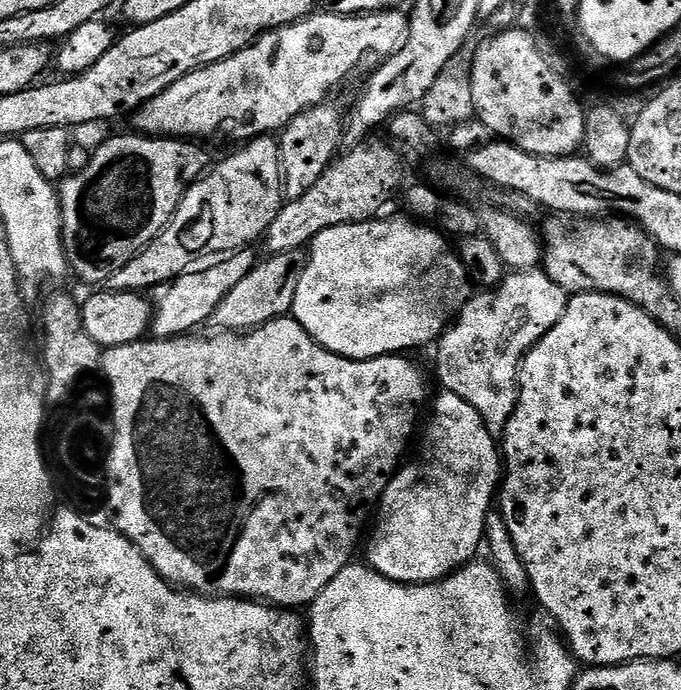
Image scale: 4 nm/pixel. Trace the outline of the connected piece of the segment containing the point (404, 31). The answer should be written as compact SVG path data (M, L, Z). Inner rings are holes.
M327 10L321 13L321 16L311 14L295 24L265 32L256 43L230 58L178 78L178 82L166 86L162 94L136 109L135 131L153 138L200 138L196 136L216 136L224 128L226 135L240 140L236 142L279 133L291 120L298 118L298 114L321 107L327 101L324 99L339 84L346 83L367 60L383 62L394 55L408 36L409 17L405 13L403 16L400 10L356 16L339 16Z

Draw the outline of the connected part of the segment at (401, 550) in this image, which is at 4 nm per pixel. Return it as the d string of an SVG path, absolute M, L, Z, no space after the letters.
M447 390L441 393L430 404L432 425L424 436L421 460L405 463L386 486L375 517L376 529L368 544L368 567L399 584L432 584L469 563L479 548L481 551L486 518L493 511L502 483L502 452L497 437L496 440L492 437L489 425L480 417L480 411L458 398L458 394Z

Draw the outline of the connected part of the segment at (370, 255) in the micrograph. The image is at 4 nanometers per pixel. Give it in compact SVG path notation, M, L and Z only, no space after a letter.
M407 215L388 216L364 220L360 224L343 224L330 226L330 230L322 230L311 242L310 251L307 253L308 265L302 274L302 282L298 282L298 294L294 294L291 317L299 322L328 352L345 356L347 360L373 360L379 356L411 353L411 348L424 348L435 345L449 327L450 321L459 313L460 307L470 299L470 277L463 260L455 251L448 249L449 241L444 233L435 228L421 224Z

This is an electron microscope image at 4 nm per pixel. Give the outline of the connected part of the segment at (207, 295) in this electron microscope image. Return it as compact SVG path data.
M251 247L242 248L239 252L225 255L207 266L197 267L195 270L184 272L175 280L167 284L158 284L150 292L152 306L151 335L158 340L171 340L174 336L191 333L199 324L213 319L219 304L231 290L238 285L242 278L246 278L256 267L258 256L252 253Z

